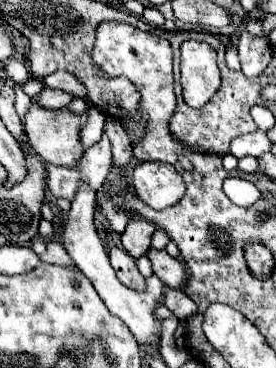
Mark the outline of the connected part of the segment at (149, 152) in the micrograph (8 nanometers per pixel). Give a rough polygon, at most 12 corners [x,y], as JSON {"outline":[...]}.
{"outline":[[128,23],[98,25],[94,63],[142,93],[140,161],[172,164],[172,47]]}

